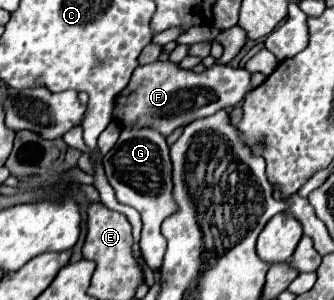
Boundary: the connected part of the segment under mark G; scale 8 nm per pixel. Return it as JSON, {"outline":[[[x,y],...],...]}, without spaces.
{"outline":[[[122,129],[120,139],[112,147],[108,155],[102,159],[106,177],[116,191],[116,199],[124,205],[134,207],[142,215],[142,239],[140,251],[152,271],[160,269],[166,239],[160,233],[162,221],[176,211],[176,203],[172,203],[172,163],[168,155],[166,139],[152,129]]]}

